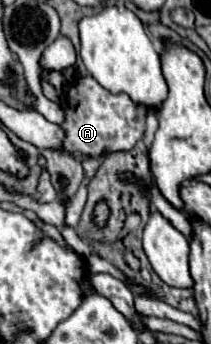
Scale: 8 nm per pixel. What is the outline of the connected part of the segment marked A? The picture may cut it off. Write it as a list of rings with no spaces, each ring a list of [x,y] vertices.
[[[91,75],[75,77],[73,81],[69,81],[63,89],[63,103],[65,103],[63,105],[65,121],[61,123],[61,129],[65,133],[63,149],[75,159],[83,157],[97,159],[101,155],[129,151],[147,131],[145,125],[147,109],[143,105],[133,103],[127,93],[111,93],[103,89]]]

